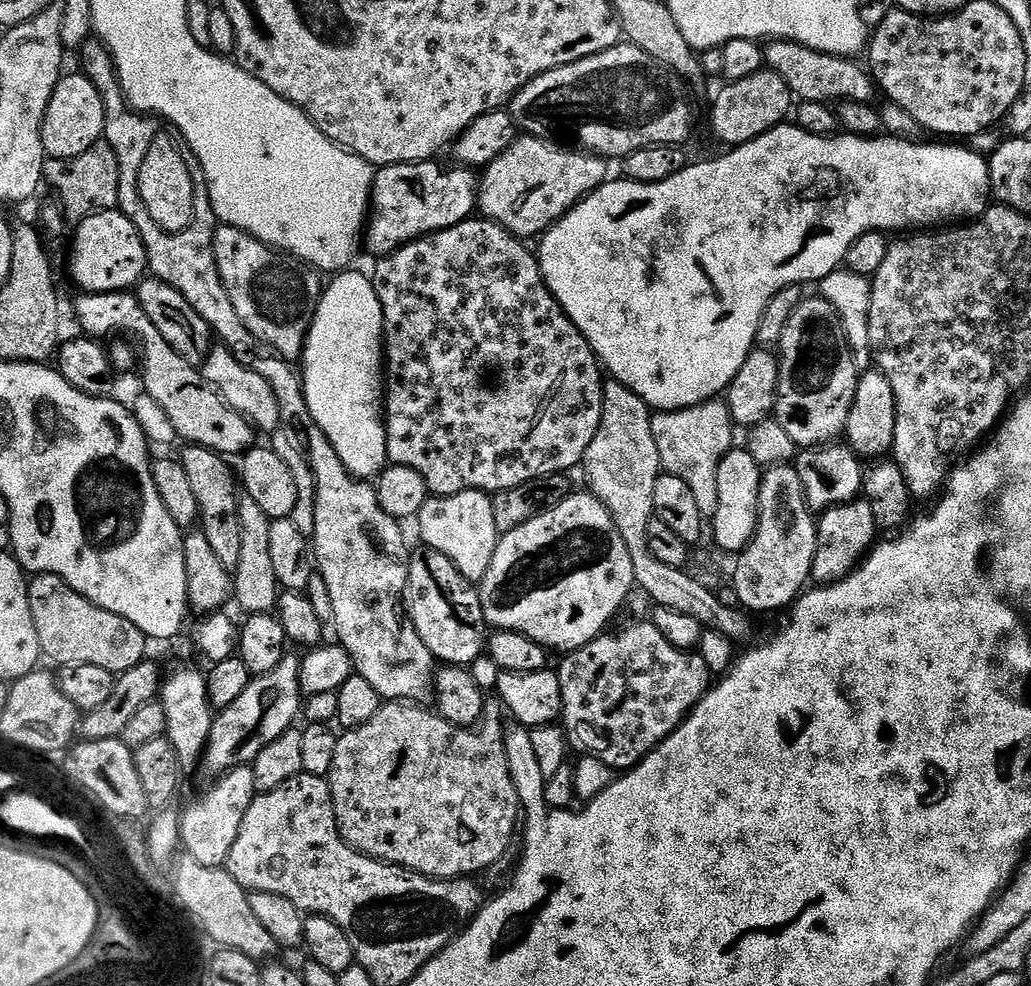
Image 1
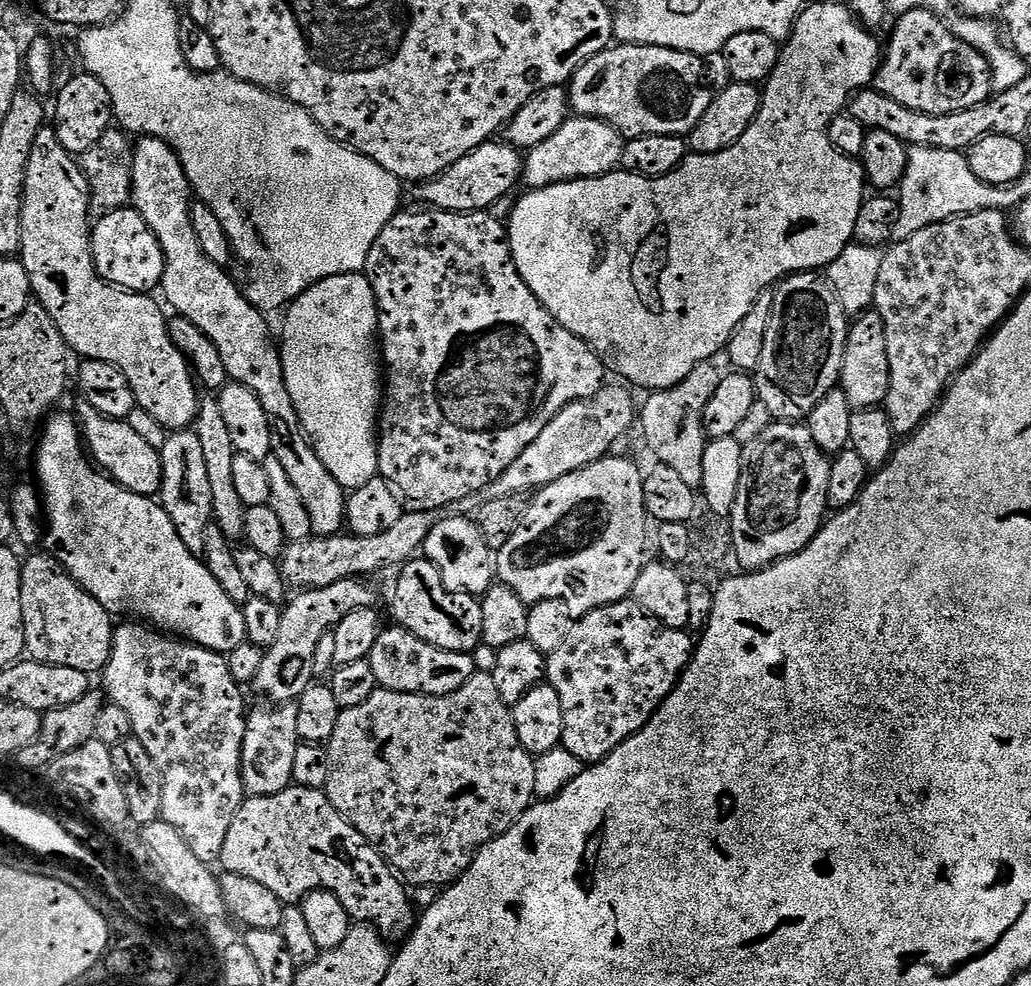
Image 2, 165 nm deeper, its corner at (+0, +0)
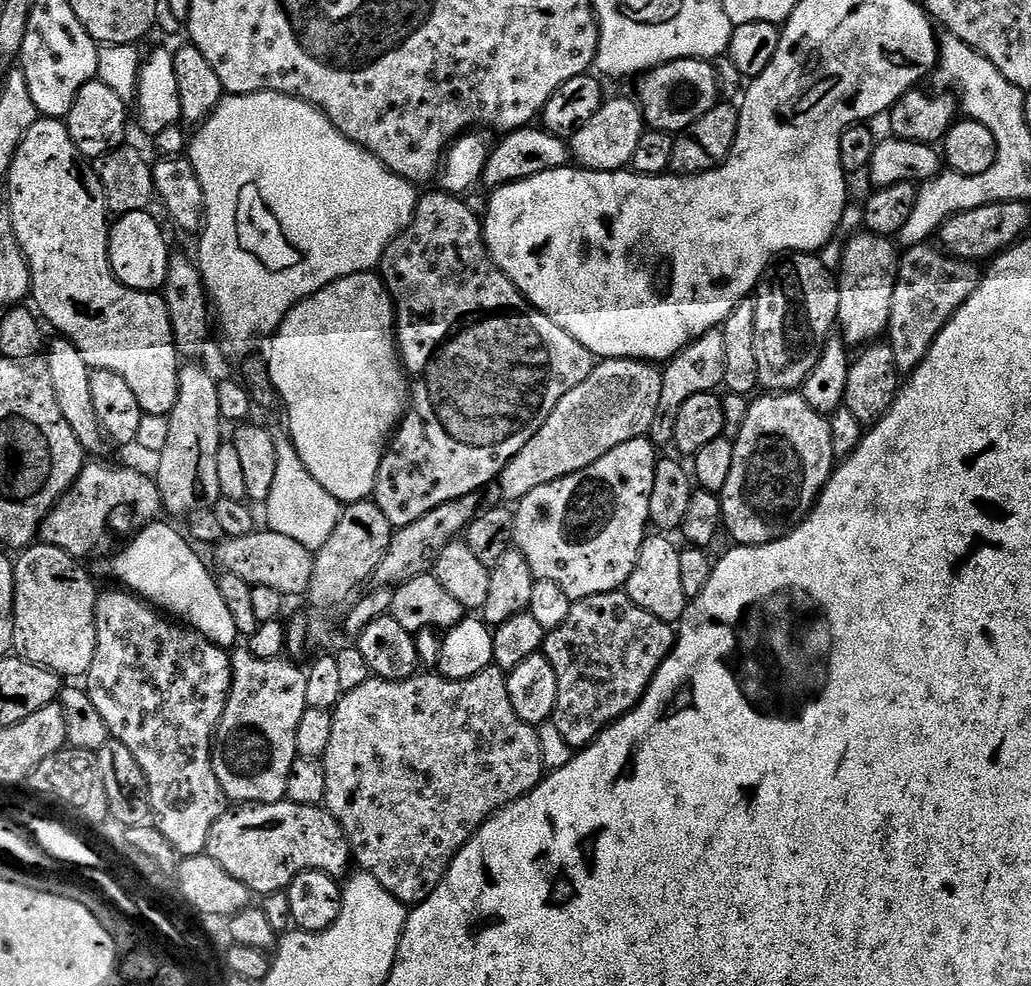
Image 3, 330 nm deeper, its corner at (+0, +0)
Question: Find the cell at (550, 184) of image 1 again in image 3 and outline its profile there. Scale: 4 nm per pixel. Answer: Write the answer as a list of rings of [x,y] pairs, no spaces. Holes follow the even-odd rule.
[[[624,96],[617,100],[605,99],[592,120],[571,133],[570,156],[579,167],[589,172],[618,172],[631,165],[638,142],[646,131],[646,113],[635,99],[632,100]]]

